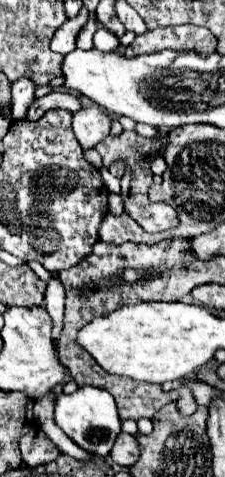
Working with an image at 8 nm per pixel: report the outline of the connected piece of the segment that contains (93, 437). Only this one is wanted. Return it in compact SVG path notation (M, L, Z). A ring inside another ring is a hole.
M81 387L73 395L57 395L55 399L55 423L85 451L95 455L109 455L117 435L121 433L121 417L117 413L115 399L97 387Z

